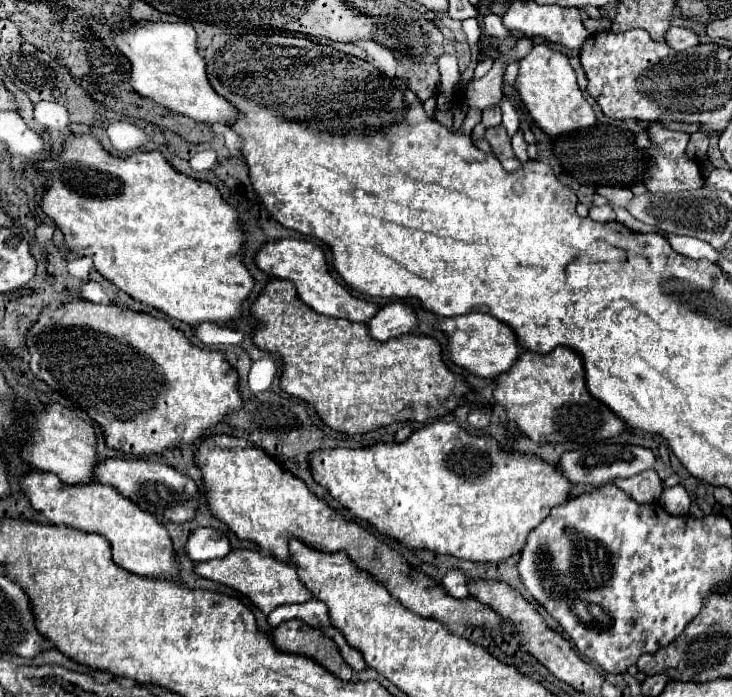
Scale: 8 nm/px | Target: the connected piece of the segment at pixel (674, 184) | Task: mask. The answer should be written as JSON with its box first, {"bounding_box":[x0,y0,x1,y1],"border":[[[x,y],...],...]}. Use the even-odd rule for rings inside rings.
{"bounding_box":[645,122,703,194],"border":[[[653,122],[649,126],[649,140],[659,146],[657,150],[647,150],[649,158],[653,158],[649,174],[645,176],[645,186],[649,188],[649,192],[670,194],[683,192],[683,190],[697,190],[703,186],[703,176],[699,172],[697,162],[685,158],[685,146],[689,142],[689,134],[665,130],[661,124]]]}

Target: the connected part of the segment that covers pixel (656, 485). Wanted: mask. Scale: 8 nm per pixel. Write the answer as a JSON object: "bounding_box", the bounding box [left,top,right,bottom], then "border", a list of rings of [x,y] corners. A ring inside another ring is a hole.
{"bounding_box":[615,470,663,502],"border":[[[647,470],[641,472],[633,478],[625,478],[625,480],[615,480],[615,484],[627,494],[631,496],[635,502],[657,502],[663,490],[663,482],[657,476],[655,470]]]}

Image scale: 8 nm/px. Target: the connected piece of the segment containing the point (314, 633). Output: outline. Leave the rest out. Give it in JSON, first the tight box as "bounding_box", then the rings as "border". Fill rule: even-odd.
{"bounding_box":[273,622,353,680],"border":[[[283,622],[273,630],[273,642],[281,652],[303,654],[323,664],[331,674],[341,680],[351,680],[353,670],[345,666],[341,652],[333,646],[331,638],[325,638],[321,630],[313,630],[313,626],[305,626],[305,622]]]}

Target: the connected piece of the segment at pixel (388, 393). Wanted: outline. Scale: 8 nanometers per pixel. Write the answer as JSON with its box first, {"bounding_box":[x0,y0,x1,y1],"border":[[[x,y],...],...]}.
{"bounding_box":[251,280,469,434],"border":[[[271,280],[261,292],[257,302],[251,306],[253,316],[259,320],[259,330],[253,336],[253,342],[267,350],[281,354],[285,368],[281,376],[281,388],[305,402],[309,402],[321,420],[345,434],[367,434],[371,430],[387,428],[397,422],[427,422],[453,412],[459,406],[467,404],[469,384],[463,376],[451,372],[441,354],[441,344],[431,336],[405,334],[395,340],[377,342],[371,338],[365,324],[329,318],[317,314],[297,296],[293,282],[289,280]]]}

